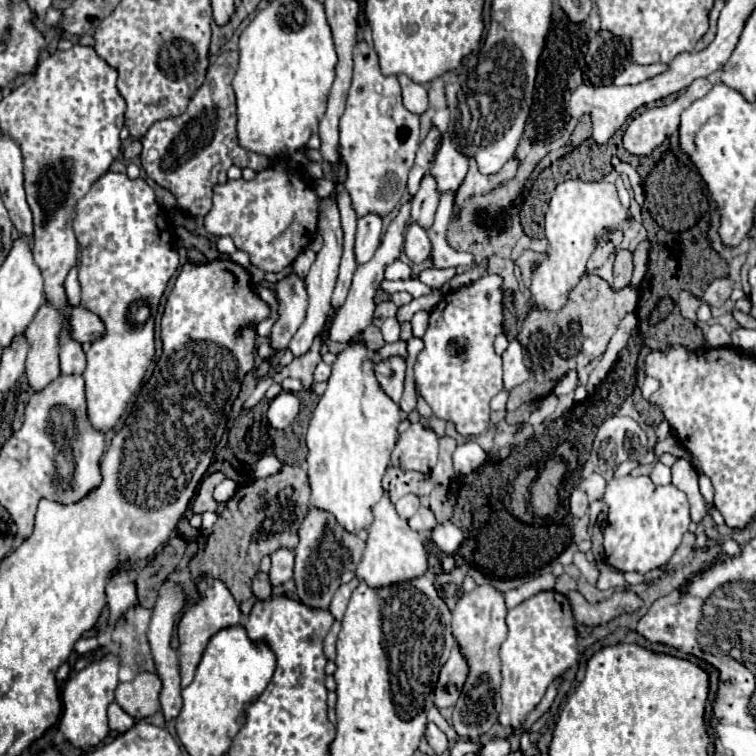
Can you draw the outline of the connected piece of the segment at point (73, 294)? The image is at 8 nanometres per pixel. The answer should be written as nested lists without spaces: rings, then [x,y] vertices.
[[[76,267],[66,277],[66,295],[68,295],[68,301],[72,307],[76,307],[80,303],[80,283],[78,283]]]

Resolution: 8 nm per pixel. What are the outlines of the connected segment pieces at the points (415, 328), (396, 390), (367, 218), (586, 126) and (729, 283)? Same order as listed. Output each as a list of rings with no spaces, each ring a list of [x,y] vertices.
[[[425,311],[417,312],[410,323],[412,326],[412,332],[414,337],[418,337],[418,339],[422,339],[422,335],[425,334],[425,331],[428,326],[430,314]]]
[[[390,357],[386,361],[376,363],[376,377],[386,395],[392,401],[400,401],[402,389],[404,389],[404,373],[406,373],[406,363],[402,357]]]
[[[364,215],[358,219],[356,225],[356,243],[354,243],[354,255],[356,265],[368,263],[380,245],[382,235],[382,219],[378,215]]]
[[[584,115],[584,117],[578,121],[578,125],[576,125],[576,129],[574,129],[572,137],[570,137],[570,145],[576,147],[576,145],[580,145],[582,141],[586,141],[590,135],[592,135],[592,121],[590,121],[590,115]]]
[[[726,277],[726,279],[716,279],[716,281],[712,281],[712,283],[706,287],[706,291],[704,291],[704,301],[706,301],[708,305],[722,307],[724,301],[730,297],[732,289],[734,289],[734,281],[732,281],[730,277]]]

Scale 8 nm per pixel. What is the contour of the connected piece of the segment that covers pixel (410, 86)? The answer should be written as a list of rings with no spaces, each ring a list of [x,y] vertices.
[[[406,75],[398,77],[400,87],[402,87],[402,103],[408,111],[422,115],[428,109],[428,91],[424,85],[414,83],[412,79],[408,79]]]

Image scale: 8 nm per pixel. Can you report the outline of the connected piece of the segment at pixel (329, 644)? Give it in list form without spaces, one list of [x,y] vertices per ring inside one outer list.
[[[336,621],[336,623],[332,625],[332,629],[330,629],[330,633],[328,633],[326,639],[324,639],[324,653],[326,653],[326,657],[328,657],[330,661],[336,659],[336,639],[338,639],[338,631],[340,631],[340,623]]]

